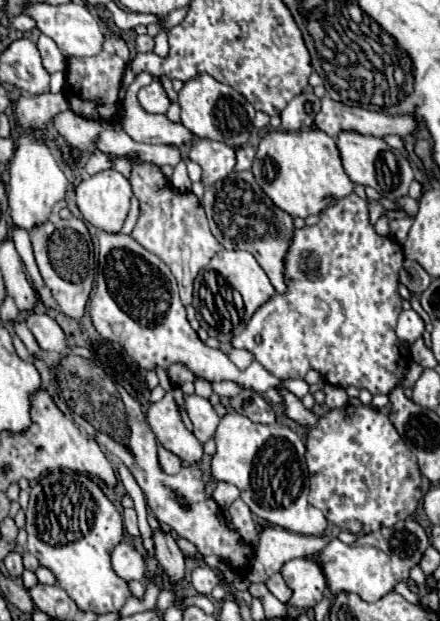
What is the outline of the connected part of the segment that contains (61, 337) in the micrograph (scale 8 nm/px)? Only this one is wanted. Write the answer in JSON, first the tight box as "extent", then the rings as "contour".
{"extent":[27,312,69,354],"contour":[[[35,312],[29,314],[27,316],[27,326],[33,332],[41,350],[61,354],[69,348],[63,328],[53,318],[49,318],[47,314],[35,314]]]}

